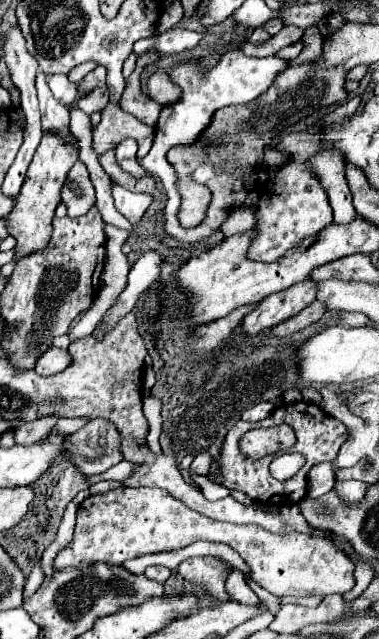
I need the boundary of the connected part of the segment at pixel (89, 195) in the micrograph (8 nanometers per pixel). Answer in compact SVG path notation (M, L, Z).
M77 161L61 189L61 203L67 207L69 217L81 217L95 205L95 189L89 179L87 167Z

